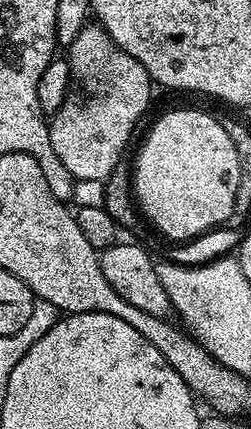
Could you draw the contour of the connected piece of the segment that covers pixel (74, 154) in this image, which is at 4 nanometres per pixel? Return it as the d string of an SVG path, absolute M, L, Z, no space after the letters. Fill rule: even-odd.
M87 23L84 25L83 29L80 30L76 38L73 39L71 45L66 50L65 53L66 60L71 63L71 75L76 82L79 81L84 85L89 97L85 98L84 101L75 101L75 99L69 99L61 106L57 112L50 118L49 128L51 131L51 150L50 152L55 155L56 159L72 173L72 178L75 181L79 180L99 180L101 182L106 182L107 176L111 174L113 170L117 167L119 161L124 160L125 154L123 153L127 149L127 144L131 141L131 132L135 129L135 124L143 117L143 112L151 105L151 89L153 90L153 82L150 75L145 71L145 67L141 67L141 63L137 63L137 59L133 59L125 51L121 51L113 43L111 36L103 30L103 26L98 23Z

